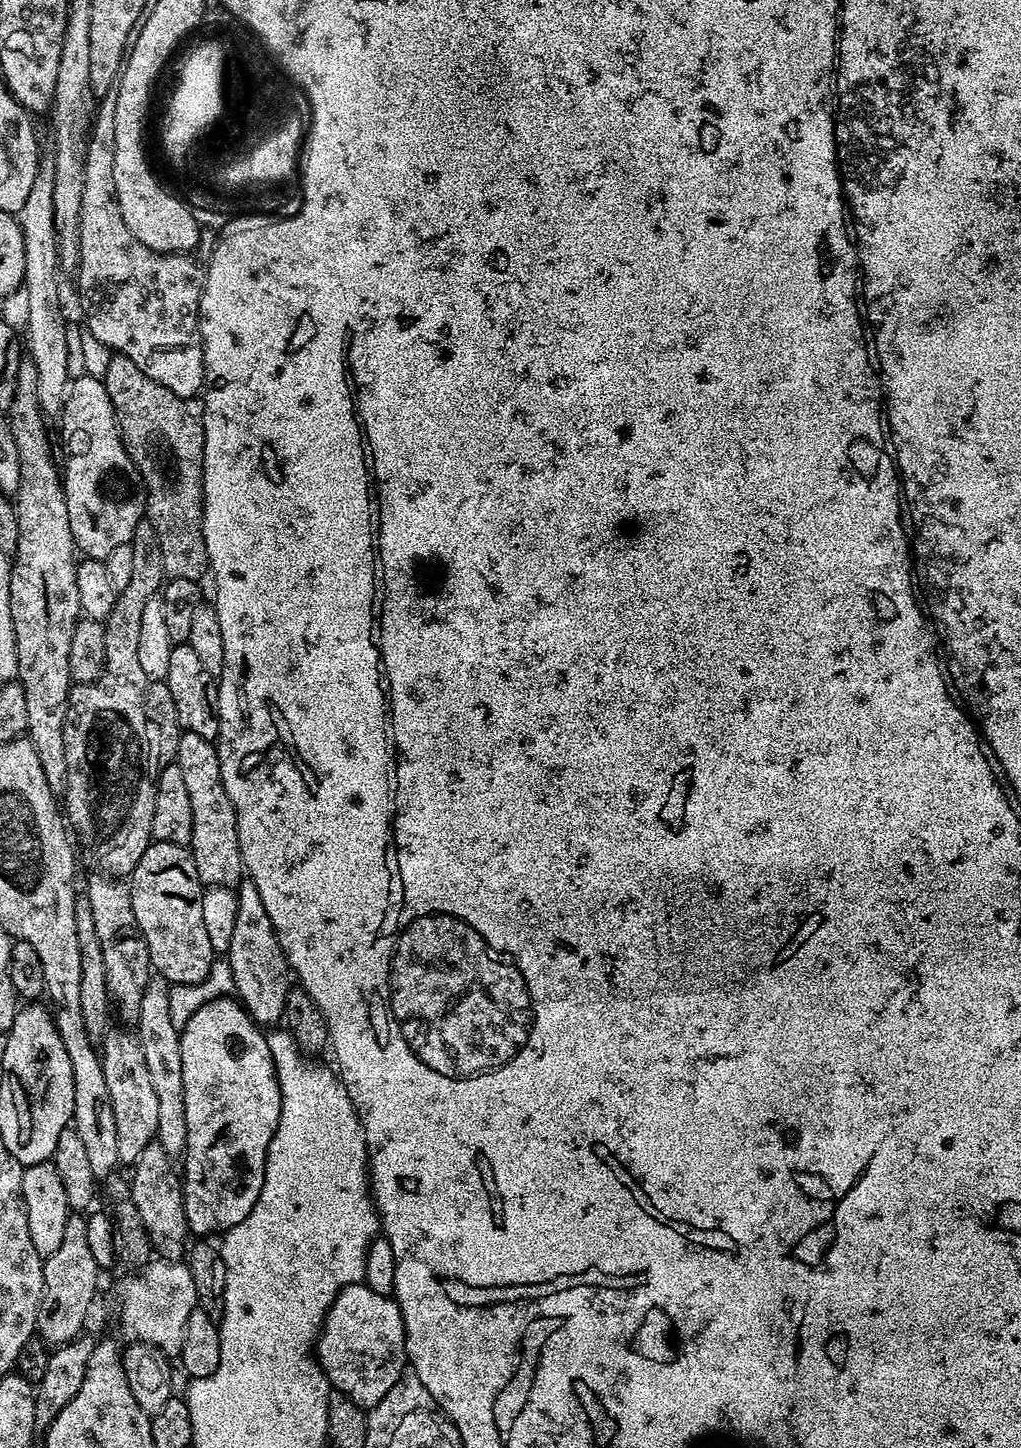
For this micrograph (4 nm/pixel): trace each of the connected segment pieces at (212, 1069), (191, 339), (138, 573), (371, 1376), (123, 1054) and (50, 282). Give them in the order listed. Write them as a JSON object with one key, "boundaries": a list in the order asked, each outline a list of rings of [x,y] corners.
{"boundaries":[[[[220,994],[220,997],[209,998],[194,1014],[190,1014],[190,1022],[180,1029],[180,1045],[182,1046],[182,1090],[184,1091],[184,1101],[186,1102],[186,1146],[182,1153],[184,1168],[182,1164],[182,1183],[184,1186],[184,1209],[186,1210],[186,1222],[188,1231],[196,1238],[212,1238],[212,1235],[223,1234],[238,1226],[250,1210],[254,1210],[254,1202],[258,1202],[258,1194],[262,1190],[264,1181],[264,1171],[266,1170],[266,1154],[270,1142],[274,1138],[274,1130],[278,1126],[280,1117],[280,1087],[276,1077],[276,1067],[272,1061],[268,1037],[258,1027],[255,1020],[248,1015],[248,1012],[240,1003],[239,999],[228,994]]],[[[104,114],[104,116],[98,117],[97,120],[95,117],[94,127],[91,129],[90,139],[87,141],[88,149],[84,155],[82,206],[80,210],[80,221],[78,222],[78,238],[80,239],[80,266],[78,269],[78,277],[80,276],[80,308],[84,311],[84,320],[86,322],[84,324],[90,334],[94,334],[94,337],[98,338],[100,342],[110,348],[113,353],[130,358],[130,362],[134,362],[134,366],[138,366],[138,370],[142,370],[142,374],[146,374],[146,378],[154,378],[154,382],[166,386],[166,390],[174,390],[174,394],[178,394],[179,396],[196,396],[206,384],[204,351],[200,345],[200,290],[202,287],[202,268],[201,265],[199,268],[191,260],[193,258],[191,255],[150,250],[146,246],[142,246],[142,242],[138,242],[138,238],[134,238],[134,234],[130,234],[130,230],[126,230],[126,222],[122,222],[122,214],[120,213],[118,198],[114,190],[113,138],[114,126],[112,125],[111,115]]],[[[146,518],[138,522],[138,526],[132,535],[131,546],[134,550],[134,568],[133,573],[130,574],[130,582],[127,583],[124,590],[118,593],[114,602],[114,610],[110,610],[108,619],[103,621],[104,637],[106,638],[104,669],[100,671],[100,677],[93,684],[73,683],[72,687],[68,689],[68,701],[64,706],[64,729],[62,730],[62,742],[66,744],[66,782],[68,783],[62,793],[62,808],[66,813],[67,823],[75,835],[76,832],[80,835],[81,842],[92,851],[93,858],[100,863],[99,871],[113,878],[131,877],[132,871],[138,866],[138,858],[142,858],[142,854],[146,854],[148,845],[153,843],[152,823],[154,822],[156,783],[163,768],[175,761],[176,747],[180,741],[180,733],[182,731],[180,725],[176,723],[174,698],[170,694],[167,683],[163,680],[150,679],[138,662],[138,630],[142,624],[142,609],[146,606],[146,602],[150,597],[157,595],[161,591],[162,585],[166,580],[166,573],[162,566],[162,550],[156,541],[154,526],[150,526],[150,522]]],[[[363,1282],[343,1288],[326,1314],[316,1338],[314,1355],[335,1391],[350,1398],[358,1407],[371,1410],[386,1398],[386,1390],[398,1382],[406,1368],[404,1319],[395,1299],[374,1294]]],[[[113,1030],[105,1031],[102,1037],[102,1051],[100,1052],[100,1061],[102,1062],[102,1074],[106,1074],[106,1090],[110,1090],[110,1107],[114,1110],[114,1126],[118,1130],[118,1158],[121,1162],[134,1162],[142,1154],[142,1150],[146,1150],[146,1146],[153,1143],[158,1130],[158,1097],[154,1094],[154,1086],[150,1083],[150,1074],[146,1070],[146,1058],[142,1055],[142,1046],[140,1038],[135,1031],[124,1030],[128,1032],[112,1032]]],[[[41,147],[34,174],[34,186],[26,202],[19,205],[18,219],[24,249],[26,270],[24,271],[24,308],[28,311],[28,325],[22,328],[22,340],[26,345],[27,359],[38,370],[38,402],[45,417],[56,418],[64,410],[64,397],[68,394],[68,351],[66,330],[69,325],[60,317],[60,260],[56,250],[56,227],[54,226],[54,154],[52,148]]]]}

